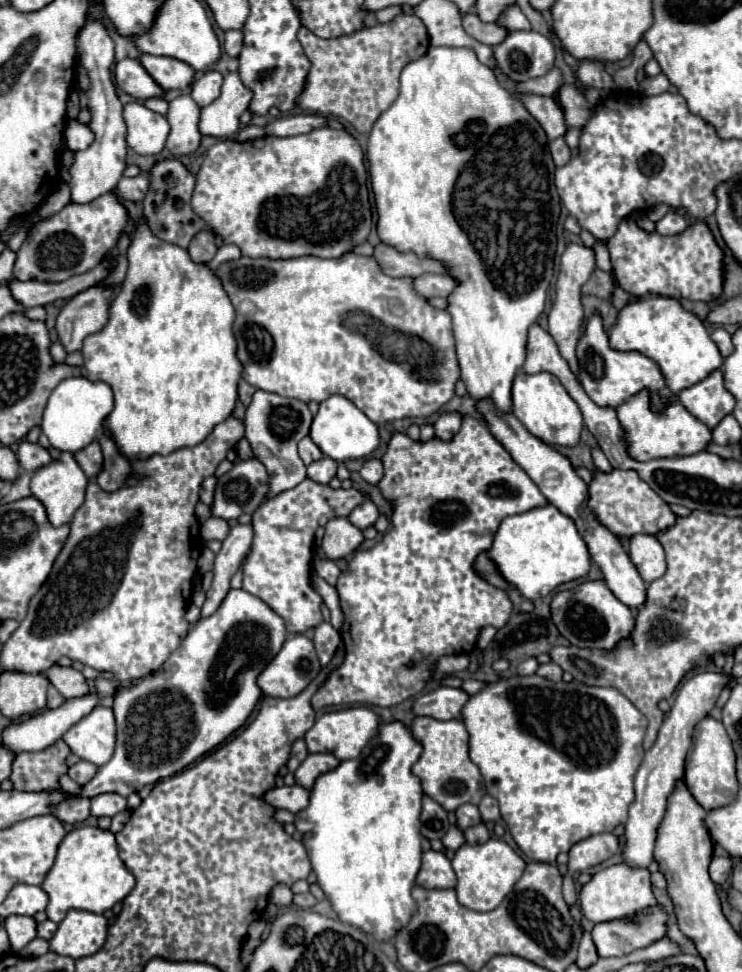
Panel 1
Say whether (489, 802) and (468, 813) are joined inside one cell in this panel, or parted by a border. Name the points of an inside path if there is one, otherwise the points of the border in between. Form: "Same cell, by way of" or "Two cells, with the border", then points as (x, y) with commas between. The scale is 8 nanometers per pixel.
Two cells, with the border (478, 805), (479, 812), (481, 813), (481, 818), (483, 819), (483, 823)

